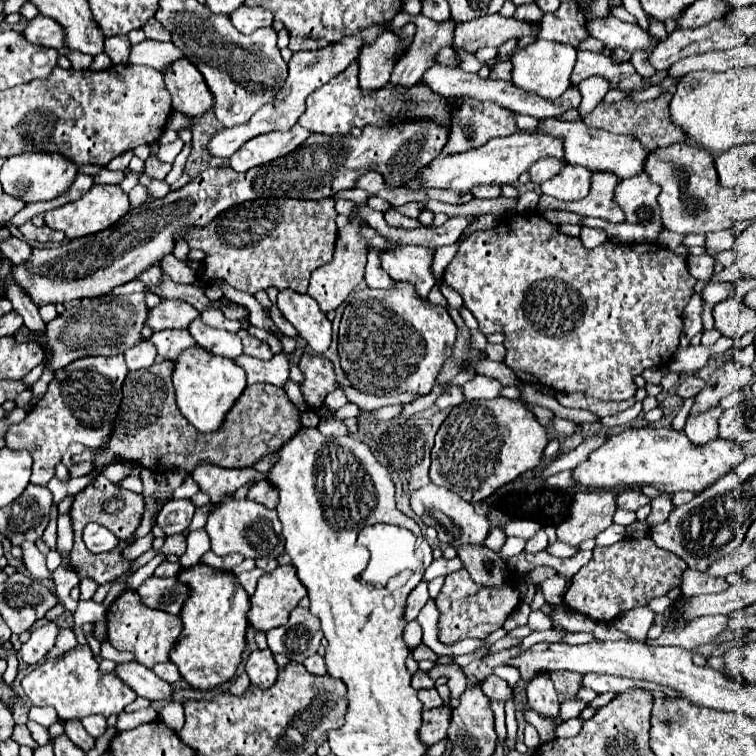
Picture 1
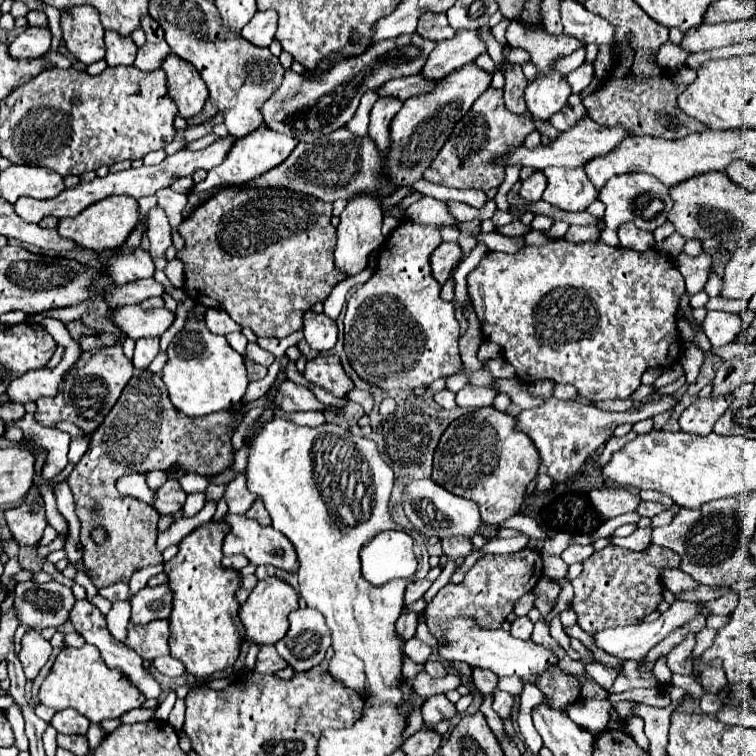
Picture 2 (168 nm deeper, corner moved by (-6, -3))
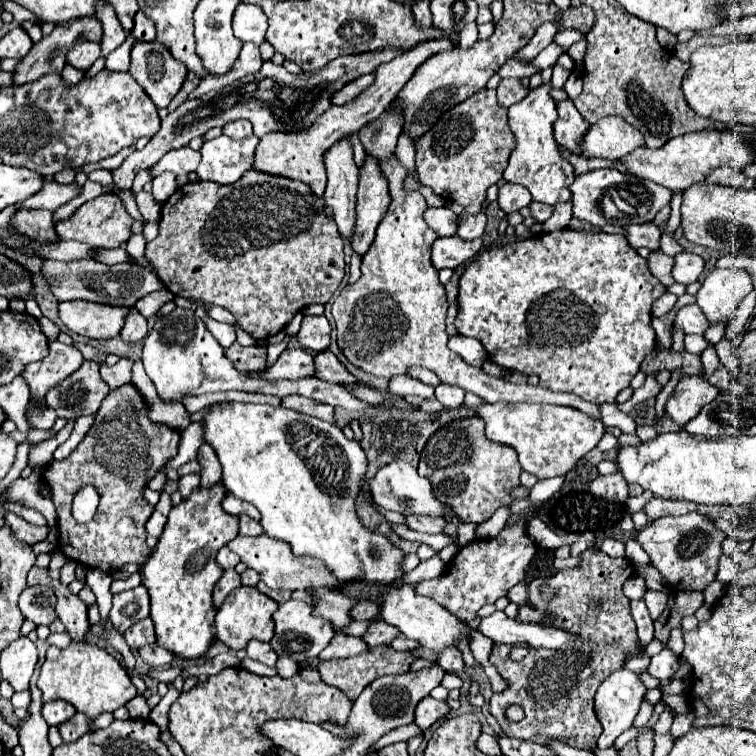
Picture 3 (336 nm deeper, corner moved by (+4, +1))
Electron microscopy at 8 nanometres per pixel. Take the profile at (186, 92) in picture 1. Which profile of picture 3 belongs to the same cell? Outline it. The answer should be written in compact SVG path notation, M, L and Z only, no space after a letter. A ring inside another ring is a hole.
M134 42L128 72L144 88L156 108L166 108L180 90L186 68L160 42Z

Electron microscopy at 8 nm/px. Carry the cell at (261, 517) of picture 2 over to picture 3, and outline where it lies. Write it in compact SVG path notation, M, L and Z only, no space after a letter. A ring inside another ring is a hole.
M238 516L238 518L240 518L240 534L242 536L262 536L264 534L264 528L250 516Z

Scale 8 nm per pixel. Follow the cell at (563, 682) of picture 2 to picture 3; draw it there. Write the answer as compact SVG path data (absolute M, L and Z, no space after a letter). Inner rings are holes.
M592 548L582 554L580 568L560 570L554 576L548 576L548 584L556 588L556 600L540 600L540 592L536 592L534 588L534 594L530 594L528 600L520 604L516 616L518 622L544 626L544 618L552 616L552 622L548 626L578 634L580 648L566 648L560 656L560 662L552 662L552 650L538 648L528 656L530 666L522 668L522 662L514 664L512 660L502 658L500 647L506 644L493 645L489 661L506 680L506 690L496 692L490 698L488 710L498 720L504 736L530 740L540 746L546 746L552 740L564 740L574 748L596 748L602 728L594 714L594 692L606 676L622 668L634 654L642 652L636 624L630 614L630 600L622 594L622 584L632 574L634 568L626 558L610 558L602 550ZM590 598L598 598L602 606L598 610L590 610L586 606ZM512 704L520 704L526 712L524 720L520 720L518 724L508 722L504 716L506 708Z

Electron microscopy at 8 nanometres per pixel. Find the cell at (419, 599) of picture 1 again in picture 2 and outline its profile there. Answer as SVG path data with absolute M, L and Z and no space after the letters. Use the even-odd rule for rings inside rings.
M406 612L398 618L398 634L402 634L404 640L410 640L416 634L416 624L418 624L418 614L416 612Z

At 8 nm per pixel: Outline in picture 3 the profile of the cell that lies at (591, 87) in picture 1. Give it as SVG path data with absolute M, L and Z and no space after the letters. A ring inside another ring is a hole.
M608 116L596 122L594 126L590 126L588 134L582 140L582 150L588 158L596 156L620 160L642 146L644 138L640 136L640 132L632 124L620 120L618 116Z

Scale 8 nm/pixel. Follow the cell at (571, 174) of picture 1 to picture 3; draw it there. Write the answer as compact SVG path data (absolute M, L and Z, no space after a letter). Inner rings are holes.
M542 84L528 92L528 96L508 108L508 126L516 138L516 146L510 154L504 170L504 180L522 184L530 190L534 202L558 204L568 202L568 184L574 180L572 164L560 154L552 136L552 124L556 120L556 102L550 98L550 84Z

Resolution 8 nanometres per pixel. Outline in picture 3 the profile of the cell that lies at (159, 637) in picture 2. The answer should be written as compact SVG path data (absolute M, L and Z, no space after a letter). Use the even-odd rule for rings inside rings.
M144 618L140 622L136 622L132 628L128 628L128 632L124 632L126 644L130 646L130 650L136 650L144 644L154 644L156 636L154 636L154 624L150 618Z

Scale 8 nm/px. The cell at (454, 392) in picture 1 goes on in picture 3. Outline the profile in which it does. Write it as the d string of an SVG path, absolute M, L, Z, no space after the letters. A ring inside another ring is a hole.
M392 376L388 382L388 392L400 396L420 396L420 398L434 398L434 386L422 384L420 380L408 376Z

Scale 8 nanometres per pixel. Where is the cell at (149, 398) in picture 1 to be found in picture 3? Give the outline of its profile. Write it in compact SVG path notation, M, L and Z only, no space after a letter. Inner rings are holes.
M132 384L112 390L96 412L94 426L76 450L66 460L52 460L42 472L58 514L60 552L74 562L108 574L128 562L144 564L152 552L146 546L144 524L154 508L144 500L142 492L150 478L154 478L156 472L176 456L178 442L178 430L148 420L148 408ZM88 484L96 488L100 502L94 518L86 524L78 524L72 516L72 498Z

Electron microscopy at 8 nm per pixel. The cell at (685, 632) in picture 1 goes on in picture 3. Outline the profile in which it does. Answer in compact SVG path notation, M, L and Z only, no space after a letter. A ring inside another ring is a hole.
M668 648L656 654L648 666L648 674L658 680L670 680L676 670L678 670L678 656L674 652L668 652Z

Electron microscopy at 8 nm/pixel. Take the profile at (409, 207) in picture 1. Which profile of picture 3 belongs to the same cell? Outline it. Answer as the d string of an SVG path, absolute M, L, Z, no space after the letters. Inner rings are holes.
M448 206L428 208L424 218L438 236L454 236L458 230L458 216Z

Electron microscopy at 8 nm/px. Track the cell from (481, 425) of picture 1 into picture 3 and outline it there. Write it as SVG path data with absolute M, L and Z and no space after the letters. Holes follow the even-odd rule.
M474 418L454 420L426 442L420 452L418 464L420 476L428 478L434 490L434 496L452 508L454 516L460 522L482 524L486 522L500 506L512 502L512 488L520 484L520 462L516 452L504 448L502 444L492 444L484 440L484 424Z

